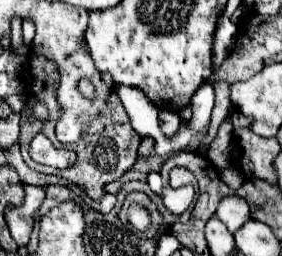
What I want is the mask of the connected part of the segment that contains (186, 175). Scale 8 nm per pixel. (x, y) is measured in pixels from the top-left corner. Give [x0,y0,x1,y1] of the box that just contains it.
[169,168,199,193]

